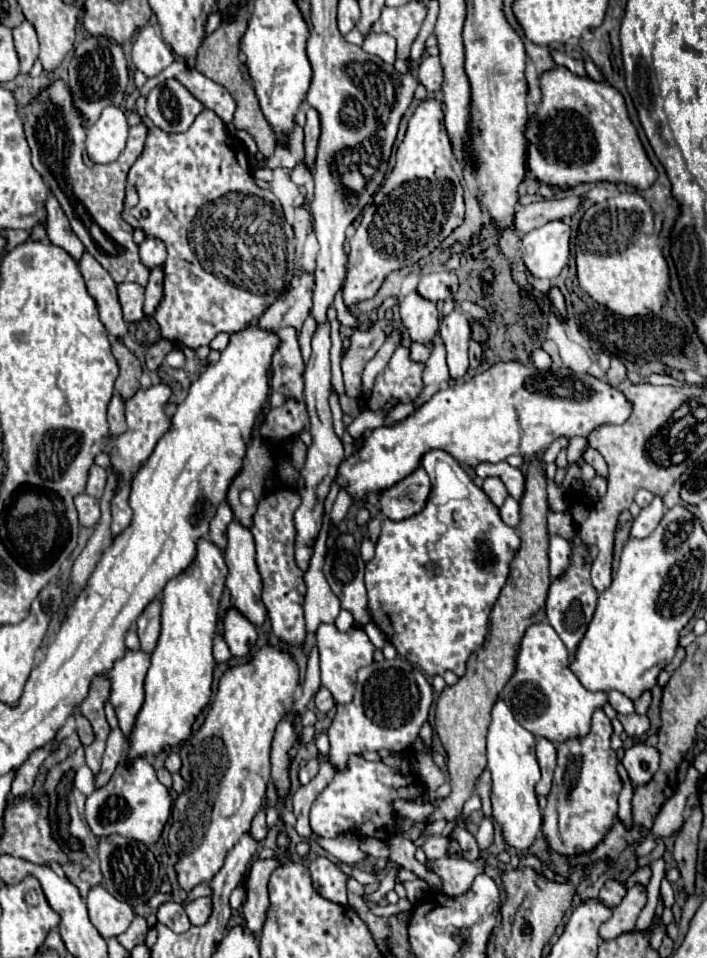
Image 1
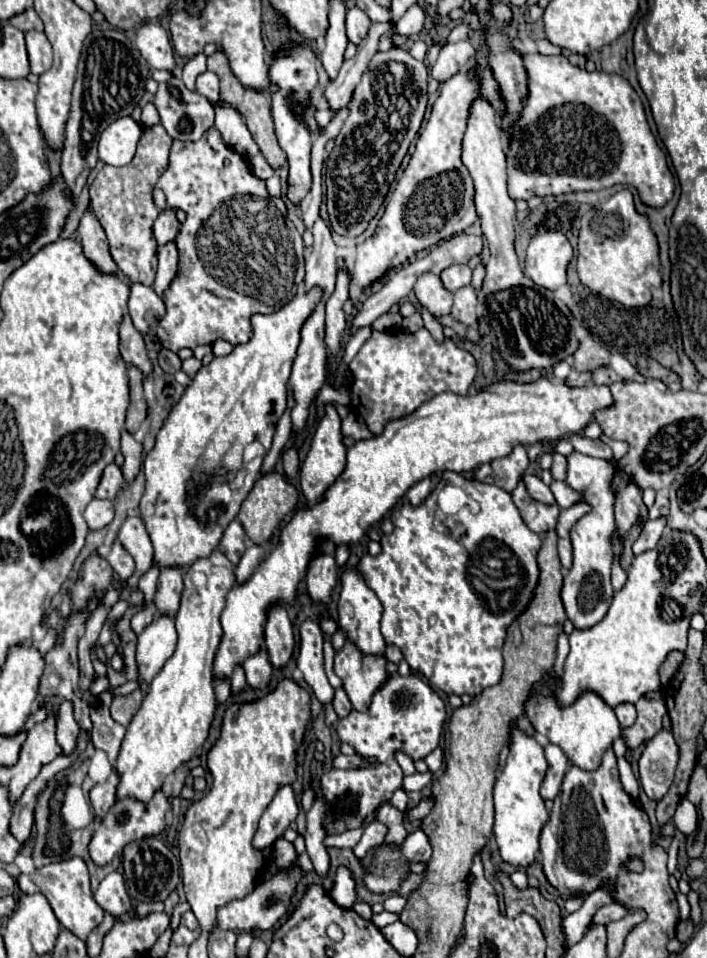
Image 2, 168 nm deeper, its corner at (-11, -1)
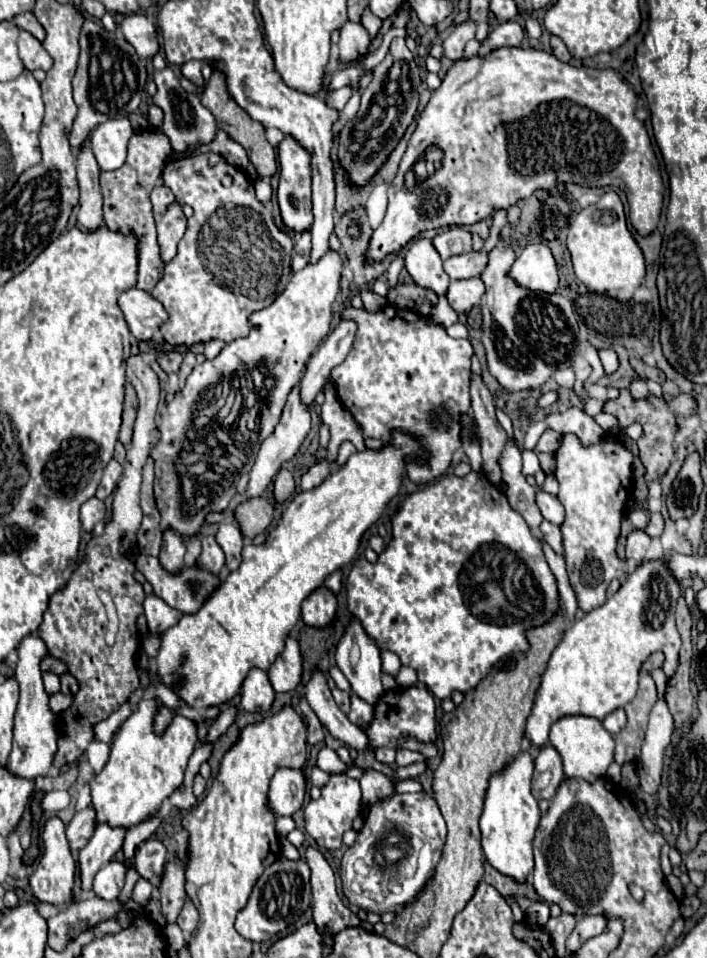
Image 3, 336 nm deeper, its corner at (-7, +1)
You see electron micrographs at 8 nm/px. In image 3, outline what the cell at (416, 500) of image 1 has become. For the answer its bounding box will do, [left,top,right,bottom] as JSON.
[330,305,473,481]

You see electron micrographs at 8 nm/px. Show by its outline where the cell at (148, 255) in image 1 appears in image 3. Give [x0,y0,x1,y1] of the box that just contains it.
[151,183,175,213]

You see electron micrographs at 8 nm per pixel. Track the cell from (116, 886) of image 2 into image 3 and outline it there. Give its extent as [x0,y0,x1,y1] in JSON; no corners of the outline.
[93,861,125,899]

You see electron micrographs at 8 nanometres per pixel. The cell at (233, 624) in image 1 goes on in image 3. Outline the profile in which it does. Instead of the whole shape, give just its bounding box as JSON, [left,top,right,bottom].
[241,669,275,713]

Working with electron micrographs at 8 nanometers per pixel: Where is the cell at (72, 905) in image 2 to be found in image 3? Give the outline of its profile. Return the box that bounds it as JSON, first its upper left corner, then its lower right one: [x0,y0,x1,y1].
[29,817,75,905]

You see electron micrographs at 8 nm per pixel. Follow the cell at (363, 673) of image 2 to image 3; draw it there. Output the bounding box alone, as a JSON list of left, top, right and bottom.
[349,697,373,731]

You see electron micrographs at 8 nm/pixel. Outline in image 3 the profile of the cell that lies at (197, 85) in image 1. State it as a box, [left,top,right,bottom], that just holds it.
[181,61,203,85]

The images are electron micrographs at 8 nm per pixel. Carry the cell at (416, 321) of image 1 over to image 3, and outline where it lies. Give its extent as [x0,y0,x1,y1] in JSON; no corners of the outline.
[405,239,449,295]

